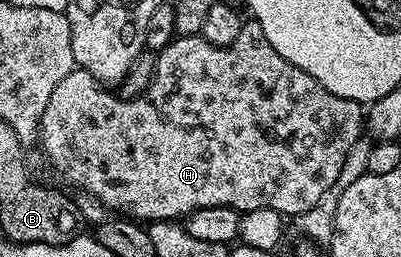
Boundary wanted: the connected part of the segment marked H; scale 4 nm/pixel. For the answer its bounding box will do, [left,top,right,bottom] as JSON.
[39,19,362,222]

